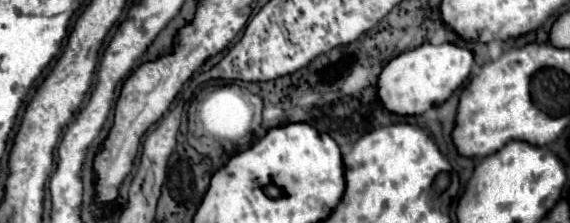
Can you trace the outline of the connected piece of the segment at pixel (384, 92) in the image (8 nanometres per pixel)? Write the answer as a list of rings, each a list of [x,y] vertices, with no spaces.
[[[448,42],[440,46],[422,44],[388,62],[378,80],[378,96],[386,106],[386,110],[390,112],[402,116],[424,114],[428,108],[448,100],[448,96],[468,78],[472,64],[474,64],[474,54],[468,48],[454,46]]]

